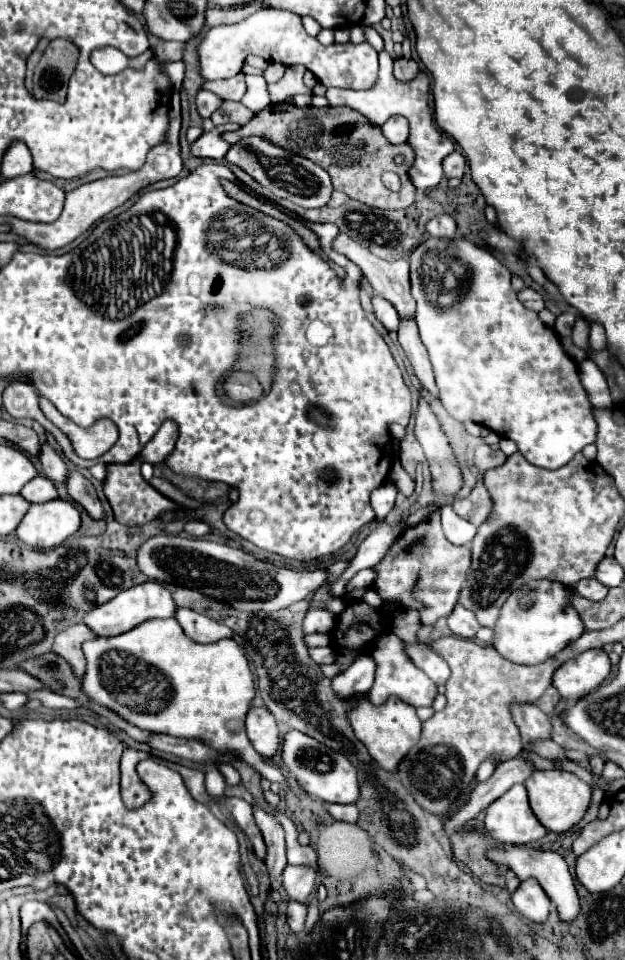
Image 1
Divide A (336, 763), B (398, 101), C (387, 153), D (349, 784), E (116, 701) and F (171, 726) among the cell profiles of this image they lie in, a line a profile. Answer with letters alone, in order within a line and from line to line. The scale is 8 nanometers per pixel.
A D
B
C
E F

